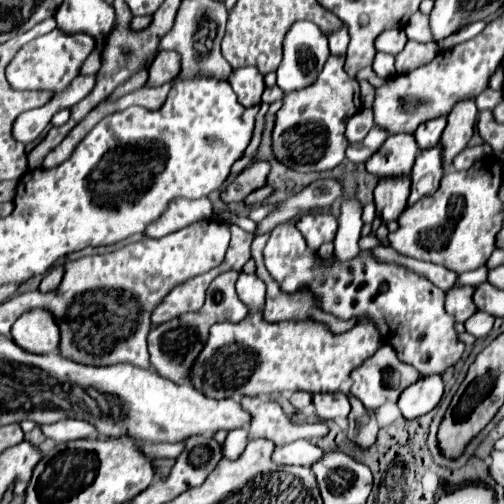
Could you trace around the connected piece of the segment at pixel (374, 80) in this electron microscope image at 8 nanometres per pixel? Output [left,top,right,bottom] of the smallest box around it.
[357,66,386,88]

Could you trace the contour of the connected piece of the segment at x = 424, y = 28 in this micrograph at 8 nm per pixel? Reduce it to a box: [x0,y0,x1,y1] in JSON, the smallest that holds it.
[406,12,432,42]

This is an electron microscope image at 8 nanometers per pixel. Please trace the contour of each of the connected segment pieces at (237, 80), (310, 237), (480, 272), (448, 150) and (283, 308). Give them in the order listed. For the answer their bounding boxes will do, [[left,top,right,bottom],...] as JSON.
[[228,66,264,108],[296,212,336,252],[456,266,488,288],[440,100,478,170],[251,234,356,332]]

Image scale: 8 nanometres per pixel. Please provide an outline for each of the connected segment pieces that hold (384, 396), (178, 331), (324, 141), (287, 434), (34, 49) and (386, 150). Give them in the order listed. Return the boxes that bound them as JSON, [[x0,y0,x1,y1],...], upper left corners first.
[[350,344,420,410],[148,272,248,382],[272,56,362,172],[242,398,326,446],[6,30,94,94],[366,134,418,178]]

